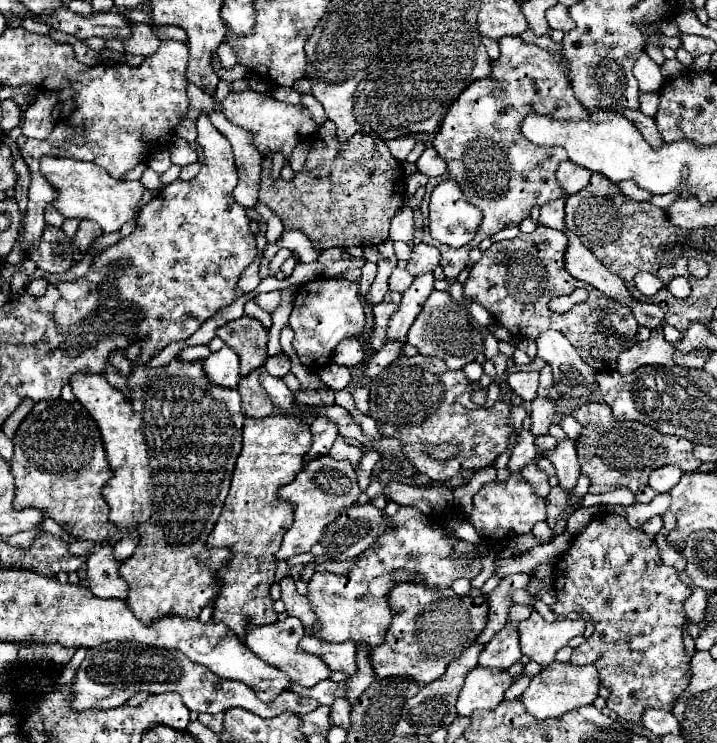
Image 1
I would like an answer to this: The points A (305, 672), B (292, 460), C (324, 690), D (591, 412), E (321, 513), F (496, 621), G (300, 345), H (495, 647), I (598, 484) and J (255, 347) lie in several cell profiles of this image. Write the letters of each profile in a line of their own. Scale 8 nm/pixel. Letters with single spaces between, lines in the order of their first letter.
A
B
C
D I
E
F
G
H
J

